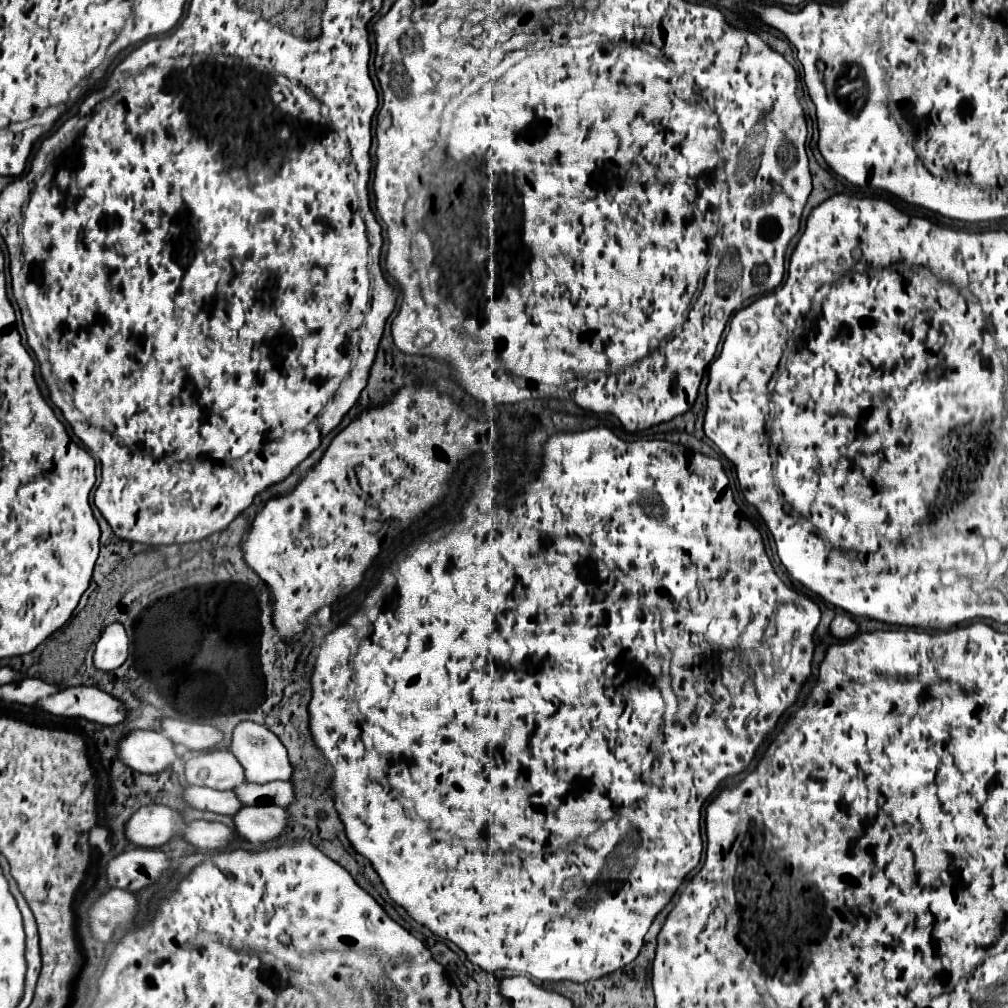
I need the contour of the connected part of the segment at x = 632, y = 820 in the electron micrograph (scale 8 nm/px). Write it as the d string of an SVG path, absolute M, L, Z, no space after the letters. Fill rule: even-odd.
M593 428L585 432L573 432L573 434L555 434L547 444L543 452L543 470L535 482L531 482L523 496L515 500L503 500L499 498L495 504L495 512L483 514L481 520L469 529L468 518L459 514L459 517L449 522L443 522L435 530L427 535L417 538L411 545L405 548L383 571L382 577L375 588L369 592L367 600L364 600L360 608L343 624L337 626L325 640L325 644L319 650L315 672L313 672L313 698L309 704L309 716L311 716L311 732L313 740L323 752L323 756L333 766L333 778L331 778L331 790L335 798L335 808L345 824L347 838L351 840L353 848L363 854L377 874L381 876L389 896L401 904L413 920L419 924L431 928L433 934L457 944L467 958L481 966L487 972L497 970L513 970L529 974L541 982L589 982L597 980L601 976L607 976L627 964L631 964L643 944L643 936L647 934L653 918L657 912L665 908L665 904L671 900L675 890L679 888L681 880L699 864L701 852L703 852L703 840L701 840L701 806L705 800L723 784L727 778L733 778L741 774L755 758L757 750L763 746L765 738L777 728L779 718L799 700L799 692L803 684L811 676L811 662L813 662L813 634L821 620L821 610L815 602L811 602L807 596L797 594L795 590L787 588L781 578L775 574L767 552L763 538L759 530L743 518L739 512L739 506L733 502L733 492L727 482L727 474L719 460L703 456L699 452L693 452L681 444L671 444L663 440L637 440L637 442L623 442L617 438L609 428ZM571 538L577 538L581 544L571 544ZM703 624L715 624L715 636L705 636L703 640ZM737 650L745 652L743 662L737 662ZM655 728L661 732L655 738ZM373 752L377 752L375 764L383 768L387 782L379 782L369 776L373 768ZM601 828L607 828L607 834L595 834Z

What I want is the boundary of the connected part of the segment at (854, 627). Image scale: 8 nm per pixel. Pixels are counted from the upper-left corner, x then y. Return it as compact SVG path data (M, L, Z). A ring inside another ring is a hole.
M839 614L835 616L835 620L831 622L831 632L835 638L841 638L841 640L847 640L847 638L853 638L859 630L859 624L847 616L847 614Z

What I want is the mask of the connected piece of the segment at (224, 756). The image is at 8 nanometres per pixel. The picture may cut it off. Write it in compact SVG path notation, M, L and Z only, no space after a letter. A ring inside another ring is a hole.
M211 750L187 762L187 782L215 790L235 790L247 782L241 762L227 750Z

